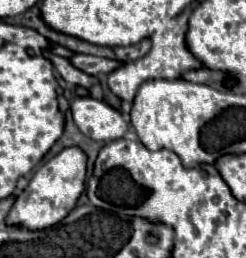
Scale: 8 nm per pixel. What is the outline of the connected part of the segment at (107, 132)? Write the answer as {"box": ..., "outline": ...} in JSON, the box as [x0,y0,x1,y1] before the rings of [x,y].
{"box":[71,97,129,141],"outline":[[[77,97],[71,103],[71,113],[79,131],[93,141],[123,139],[129,129],[127,121],[117,109],[93,97]]]}

